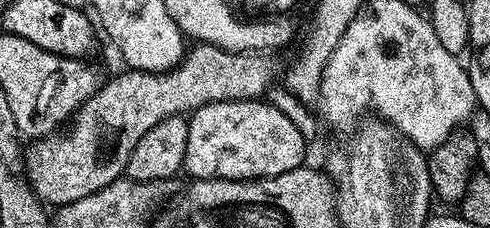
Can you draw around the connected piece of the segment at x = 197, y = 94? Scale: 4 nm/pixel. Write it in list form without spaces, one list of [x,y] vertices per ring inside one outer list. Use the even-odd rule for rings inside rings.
[[[196,42],[185,51],[179,64],[174,65],[168,72],[124,70],[121,76],[116,76],[113,80],[105,79],[95,94],[76,113],[76,129],[69,136],[57,135],[55,138],[45,138],[27,145],[22,159],[28,187],[45,205],[59,206],[78,202],[78,198],[86,198],[88,194],[110,186],[125,175],[130,154],[134,154],[134,146],[138,146],[142,134],[146,134],[146,130],[151,127],[158,126],[158,122],[171,116],[191,114],[207,104],[263,97],[263,92],[271,86],[272,79],[276,76],[276,64],[270,57],[271,55],[255,52],[227,52],[213,44]]]

